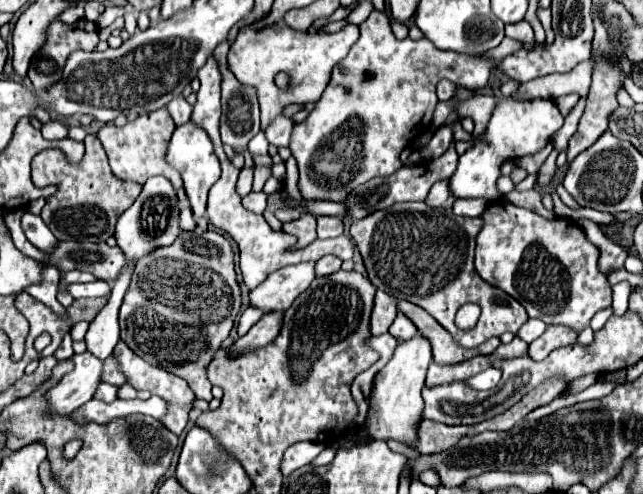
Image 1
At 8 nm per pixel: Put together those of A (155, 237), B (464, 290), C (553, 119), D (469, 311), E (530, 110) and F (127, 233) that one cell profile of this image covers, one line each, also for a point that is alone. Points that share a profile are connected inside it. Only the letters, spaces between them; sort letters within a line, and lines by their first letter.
A F
B
C E
D

